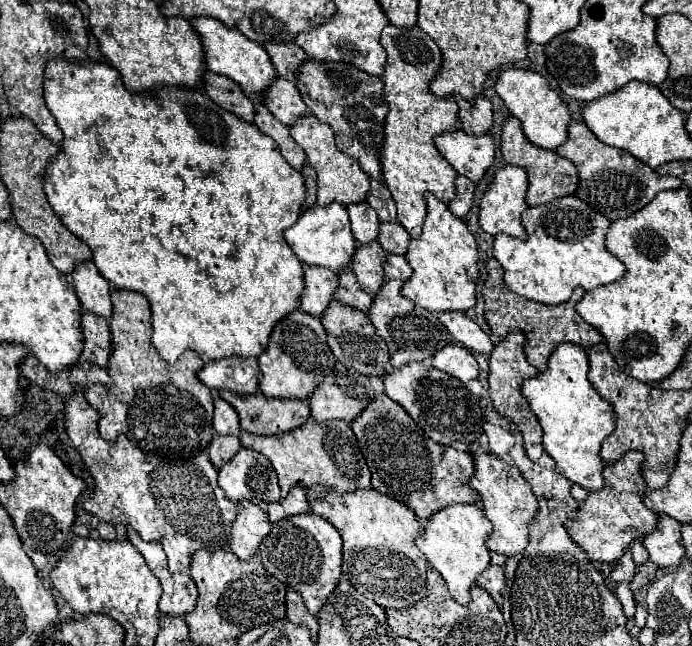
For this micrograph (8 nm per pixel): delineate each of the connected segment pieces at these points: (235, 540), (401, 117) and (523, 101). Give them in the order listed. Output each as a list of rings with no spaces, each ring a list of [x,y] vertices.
[[[241,502],[237,520],[233,522],[233,534],[229,538],[231,552],[239,560],[249,560],[257,552],[261,540],[269,534],[269,530],[271,522],[267,514],[251,502]]]
[[[387,26],[381,32],[381,46],[387,52],[387,64],[385,64],[385,98],[389,102],[389,114],[385,120],[385,150],[381,150],[381,164],[383,164],[383,174],[385,174],[385,182],[387,188],[391,190],[391,196],[397,204],[397,218],[399,222],[405,226],[405,230],[409,232],[411,238],[419,238],[421,230],[423,230],[423,222],[425,222],[425,214],[427,214],[427,200],[425,200],[425,192],[435,194],[439,200],[451,202],[451,198],[455,198],[455,178],[457,172],[451,168],[451,164],[439,154],[439,150],[435,148],[435,136],[445,134],[445,132],[455,132],[459,128],[459,106],[453,100],[443,100],[437,98],[429,84],[439,76],[441,72],[441,64],[443,64],[443,56],[441,56],[441,48],[437,46],[437,42],[433,38],[429,38],[421,28],[395,28],[395,26]]]
[[[507,68],[501,72],[497,84],[495,84],[497,94],[503,98],[505,106],[513,116],[521,120],[523,134],[527,136],[529,142],[535,146],[555,150],[563,142],[567,142],[567,126],[571,122],[571,114],[567,110],[567,104],[559,98],[559,94],[551,88],[545,76],[533,70],[523,70],[523,68]]]

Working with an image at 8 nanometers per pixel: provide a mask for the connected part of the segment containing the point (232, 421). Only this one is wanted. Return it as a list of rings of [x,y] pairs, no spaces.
[[[223,398],[215,400],[215,414],[213,414],[213,428],[217,434],[233,434],[239,436],[241,428],[239,428],[239,416],[233,410],[233,406],[229,402],[225,402]]]

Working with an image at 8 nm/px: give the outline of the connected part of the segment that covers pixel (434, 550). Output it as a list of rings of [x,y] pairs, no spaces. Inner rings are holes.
[[[453,504],[445,510],[433,514],[429,522],[423,524],[425,534],[417,538],[419,550],[425,554],[431,568],[435,568],[449,586],[451,596],[467,606],[471,602],[471,588],[477,586],[477,578],[489,568],[491,558],[485,542],[493,534],[491,522],[485,518],[483,510],[475,504]]]

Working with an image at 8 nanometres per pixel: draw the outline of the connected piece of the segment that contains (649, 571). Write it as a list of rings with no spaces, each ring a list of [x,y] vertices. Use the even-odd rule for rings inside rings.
[[[649,560],[647,564],[643,564],[641,568],[637,568],[637,574],[635,574],[635,578],[631,580],[631,584],[629,584],[633,596],[637,596],[645,584],[651,584],[651,582],[653,582],[655,572],[657,572],[657,564],[651,562],[651,560]]]

